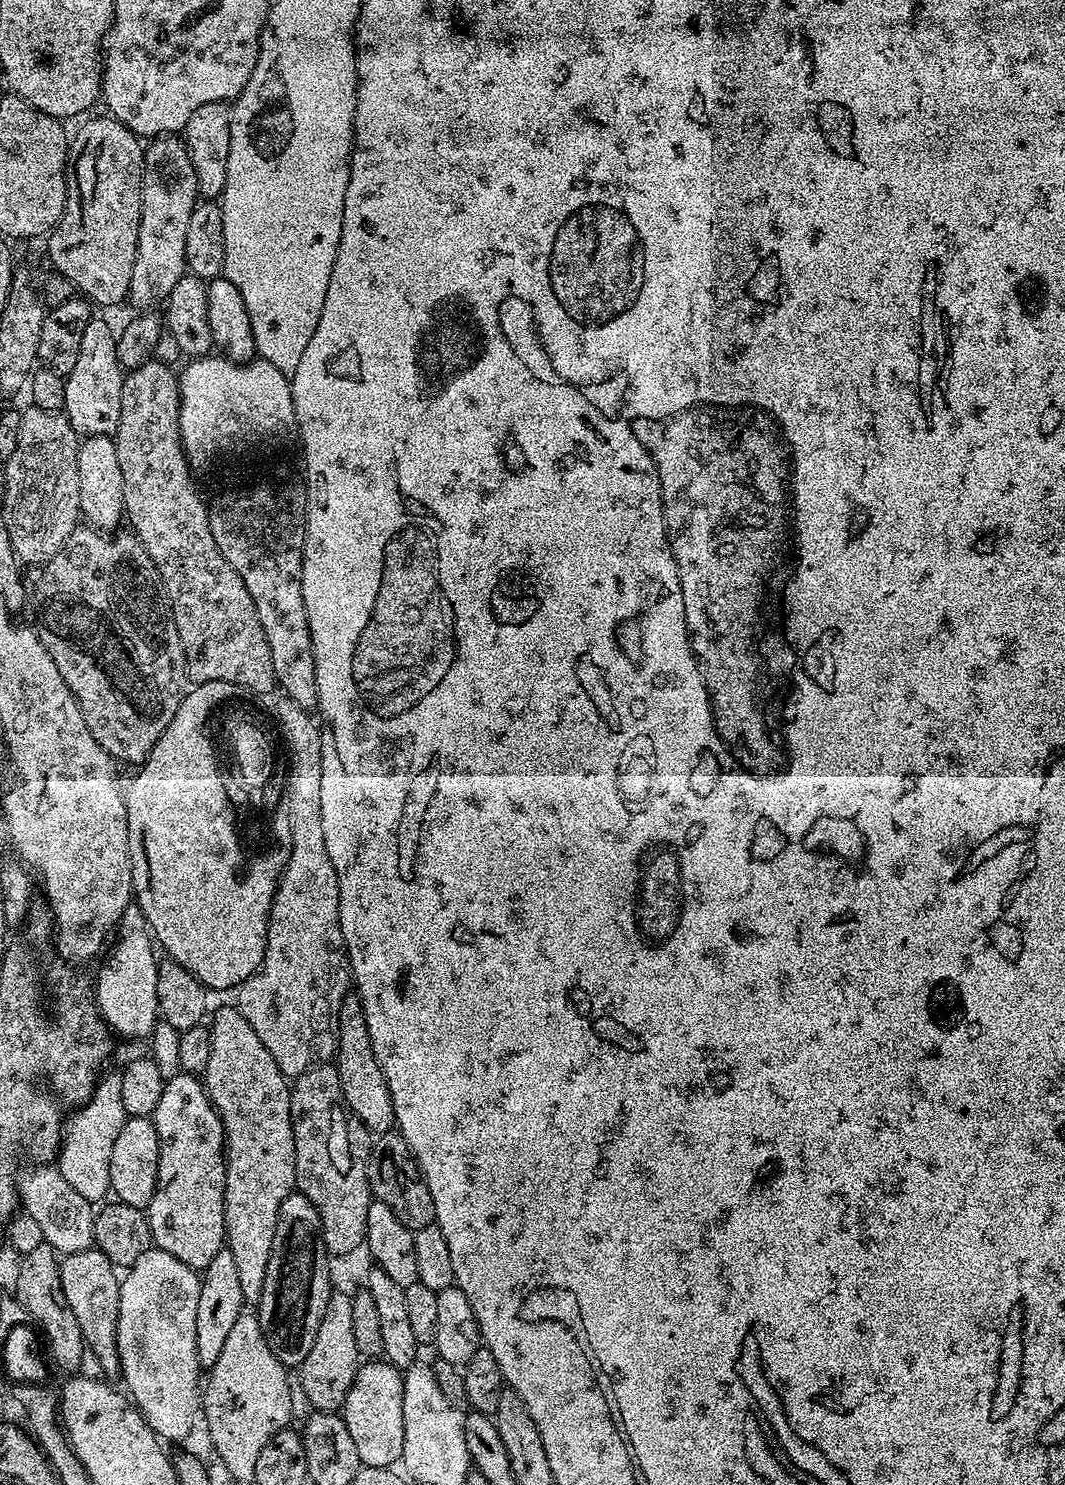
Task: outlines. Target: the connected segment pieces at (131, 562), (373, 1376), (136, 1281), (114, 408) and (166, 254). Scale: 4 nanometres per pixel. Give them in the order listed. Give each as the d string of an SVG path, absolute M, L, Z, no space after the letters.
M78 526L72 531L70 538L66 538L64 545L46 561L42 571L44 573L36 584L36 624L34 623L42 646L46 646L50 658L54 658L54 666L58 666L58 674L62 674L66 686L70 686L82 710L82 718L86 718L86 726L90 726L90 734L94 734L94 742L98 742L98 746L102 746L102 750L106 750L117 762L125 760L133 766L143 764L150 750L154 750L154 742L158 742L166 726L170 726L170 718L178 714L178 706L182 706L184 693L190 687L182 638L178 638L178 626L172 617L172 606L150 554L146 554L142 542L131 530L116 530L109 534L91 526Z
M383 1358L361 1363L342 1415L350 1438L354 1438L354 1447L358 1449L358 1458L365 1468L390 1468L402 1457L404 1445L404 1427L402 1426L402 1394L404 1377L401 1369Z
M153 1246L120 1280L117 1342L123 1387L164 1442L186 1439L202 1416L202 1369L194 1342L200 1277L197 1269Z
M93 318L82 333L82 350L78 354L78 362L74 362L74 370L70 370L64 381L65 404L62 411L77 437L112 436L116 431L126 375L118 362L117 339L114 328L112 332L111 326L100 318Z
M176 134L153 139L144 153L138 250L128 292L128 300L136 310L159 309L178 280L186 275L186 225L190 223L190 214L194 214L199 196L198 178L188 156L188 145Z

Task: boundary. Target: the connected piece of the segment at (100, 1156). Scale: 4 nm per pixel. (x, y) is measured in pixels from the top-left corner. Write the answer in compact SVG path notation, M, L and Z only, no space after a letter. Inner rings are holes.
M107 1071L97 1081L91 1099L73 1112L76 1113L71 1113L65 1121L56 1167L72 1188L90 1203L96 1204L109 1195L110 1154L113 1153L114 1141L127 1120L122 1101L121 1071Z

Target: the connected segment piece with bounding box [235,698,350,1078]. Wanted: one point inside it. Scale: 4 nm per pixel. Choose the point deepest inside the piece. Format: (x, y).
(292, 1001)

